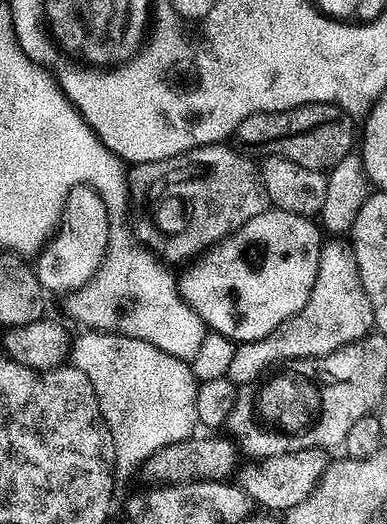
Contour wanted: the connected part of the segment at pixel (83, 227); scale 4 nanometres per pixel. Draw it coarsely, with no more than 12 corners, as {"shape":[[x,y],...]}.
{"shape":[[68,193],[60,236],[34,262],[47,293],[92,279],[108,249],[109,209]]}

